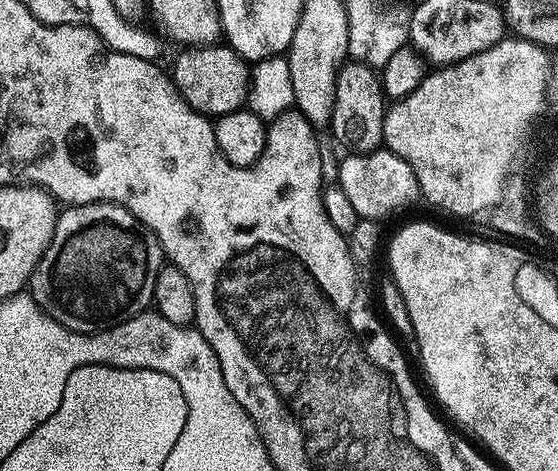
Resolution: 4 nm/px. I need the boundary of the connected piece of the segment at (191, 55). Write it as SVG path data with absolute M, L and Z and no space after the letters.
M214 44L200 48L185 48L182 51L182 54L177 58L177 63L173 66L173 70L171 69L171 77L173 85L180 90L181 97L191 109L206 116L220 116L235 112L246 105L250 93L251 66L245 59L240 58L230 46Z

